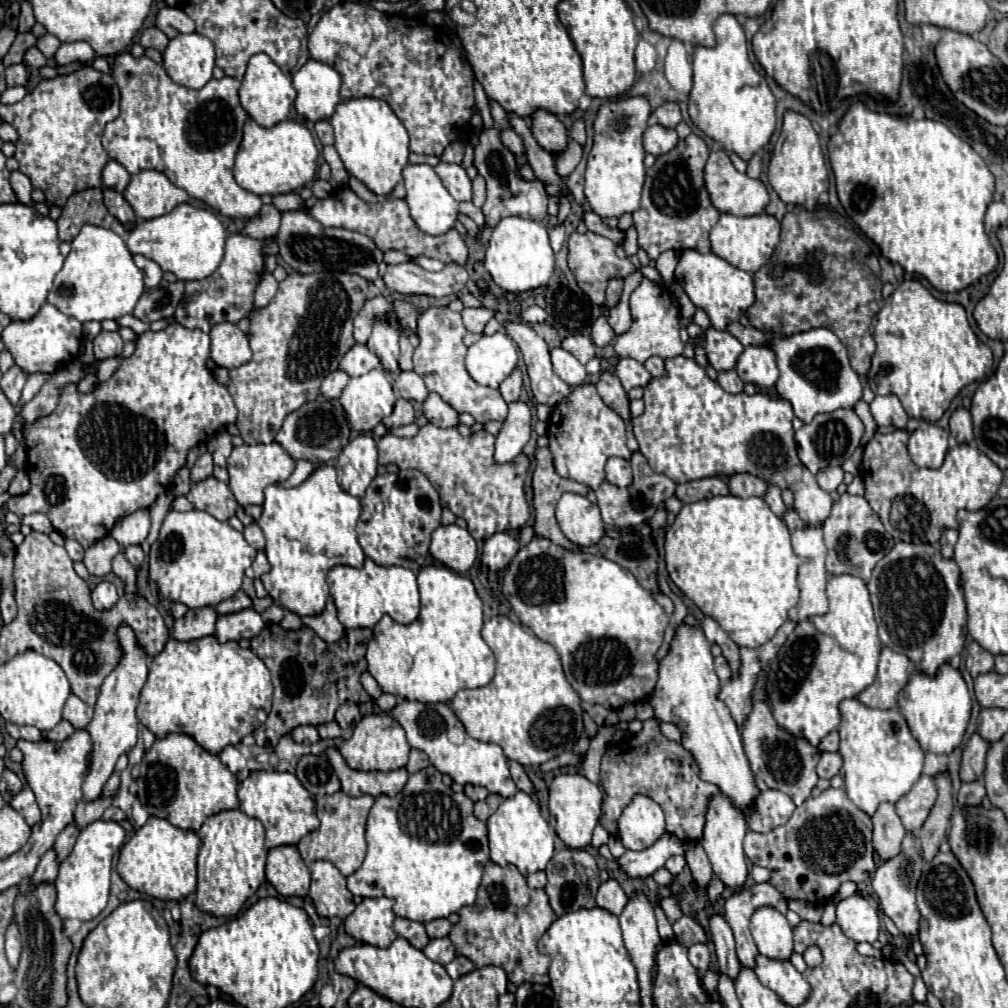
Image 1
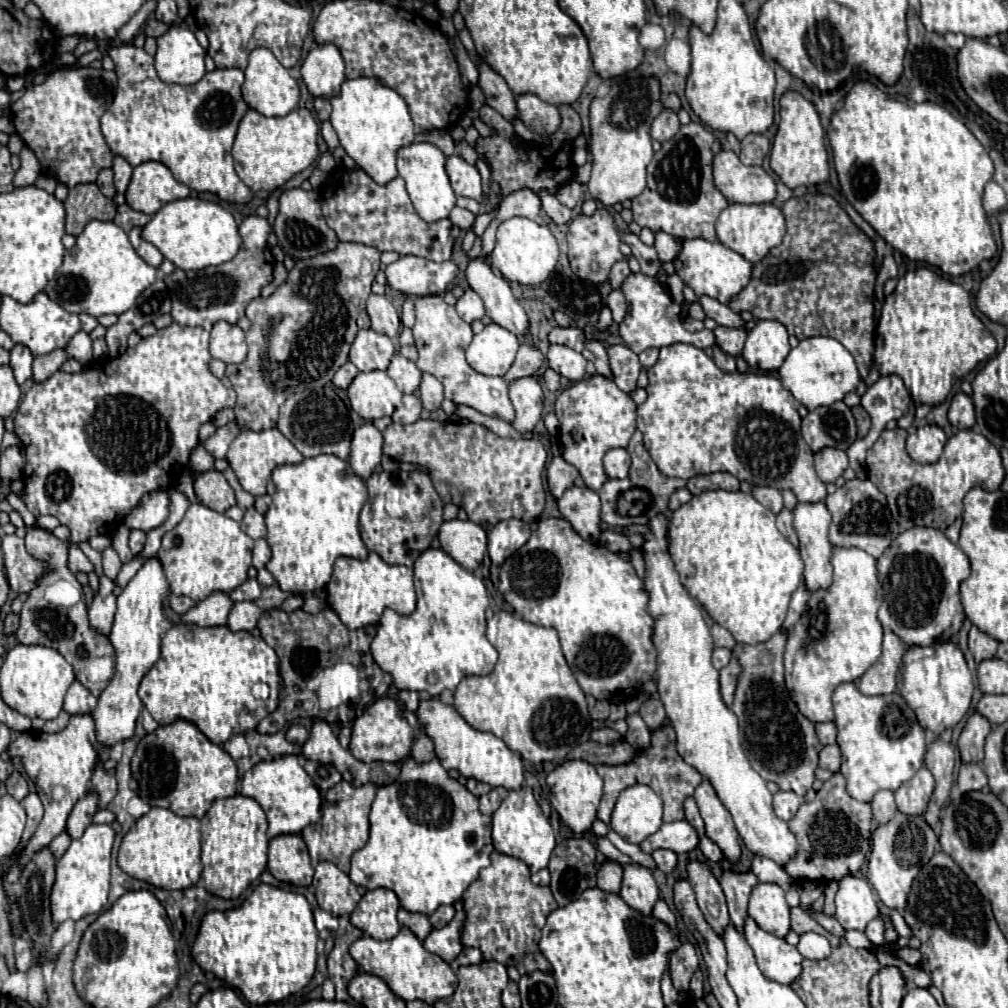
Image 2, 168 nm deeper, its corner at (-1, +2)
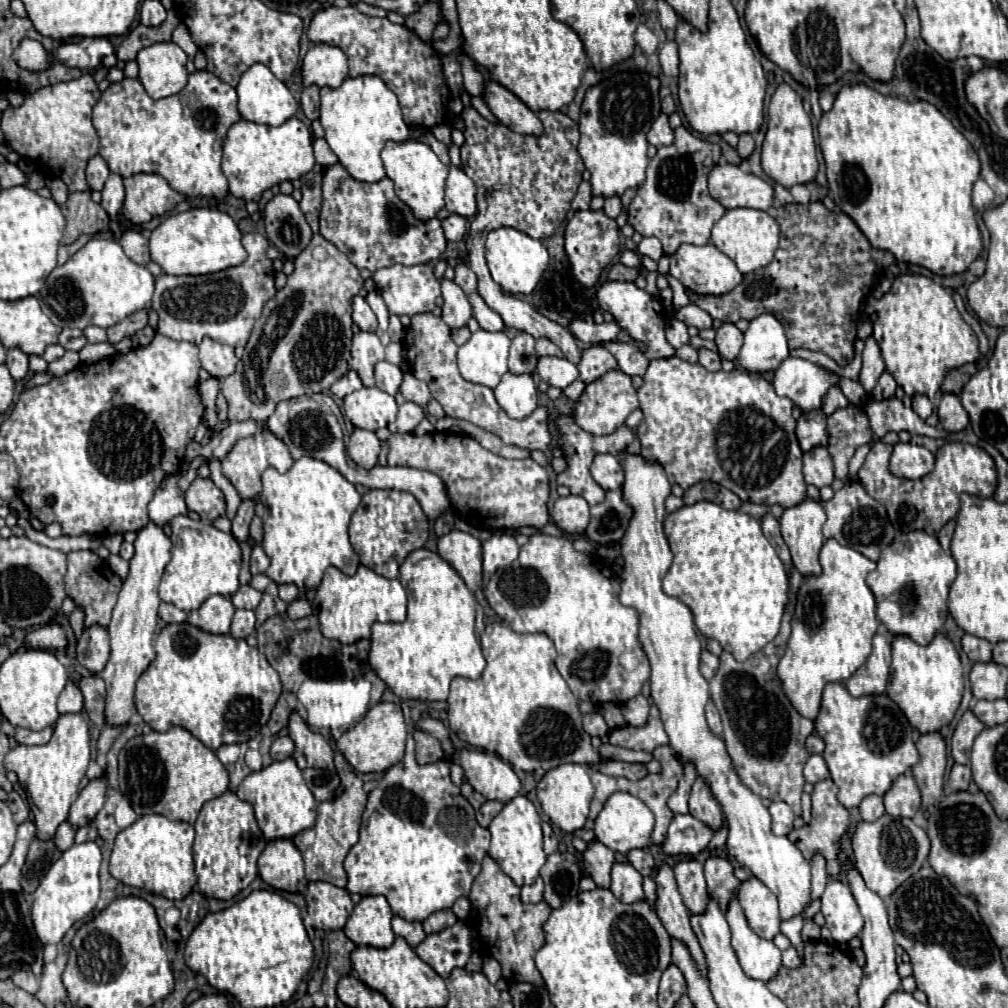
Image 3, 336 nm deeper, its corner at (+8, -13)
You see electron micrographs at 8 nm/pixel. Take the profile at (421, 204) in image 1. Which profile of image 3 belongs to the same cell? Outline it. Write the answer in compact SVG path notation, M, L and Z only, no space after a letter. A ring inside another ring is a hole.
M407 140L403 144L387 142L381 158L387 176L393 180L397 188L397 196L401 196L401 200L405 200L409 208L413 208L417 220L433 220L437 212L443 208L443 190L445 190L445 178L449 168L441 164L441 160L433 154L429 146L415 140Z

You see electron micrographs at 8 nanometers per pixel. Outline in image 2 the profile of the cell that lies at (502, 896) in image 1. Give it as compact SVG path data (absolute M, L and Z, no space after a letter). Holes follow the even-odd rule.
M492 851L490 859L492 859L490 867L480 871L478 879L470 885L470 889L466 889L466 893L462 897L464 899L464 911L466 911L466 925L464 925L464 933L462 933L464 947L478 947L486 961L494 959L502 965L514 965L520 971L520 975L532 973L536 969L550 973L552 971L550 963L542 955L538 941L540 941L546 917L558 907L552 891L548 887L538 887L530 881L530 869L524 861L502 855L498 851Z

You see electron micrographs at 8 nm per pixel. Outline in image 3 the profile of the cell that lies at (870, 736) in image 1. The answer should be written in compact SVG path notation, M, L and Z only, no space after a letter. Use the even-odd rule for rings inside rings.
M827 684L815 730L825 740L823 758L833 782L839 786L837 798L847 810L857 808L865 796L883 796L919 760L915 730L899 706L885 694L853 698L843 684Z

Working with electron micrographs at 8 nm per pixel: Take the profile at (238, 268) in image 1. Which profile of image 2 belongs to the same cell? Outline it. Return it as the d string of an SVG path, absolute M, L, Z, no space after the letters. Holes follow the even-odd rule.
M250 215L240 225L242 245L236 257L228 263L206 267L200 271L182 271L174 269L174 273L164 277L164 283L170 291L172 299L172 319L178 325L190 325L190 327L204 327L206 331L212 329L216 321L228 321L236 325L240 317L244 317L246 305L256 299L268 283L272 283L272 271L274 271L274 257L268 247L268 237L272 233L272 227L266 219L260 219L256 215Z

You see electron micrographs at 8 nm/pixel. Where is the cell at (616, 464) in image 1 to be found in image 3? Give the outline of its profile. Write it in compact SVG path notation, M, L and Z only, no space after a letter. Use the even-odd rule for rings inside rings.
M597 454L591 466L591 476L603 490L619 490L623 486L623 466L611 454Z

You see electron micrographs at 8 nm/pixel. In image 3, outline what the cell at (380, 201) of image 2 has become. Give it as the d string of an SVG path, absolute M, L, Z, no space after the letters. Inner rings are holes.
M329 166L323 174L323 198L351 198L351 200L323 200L319 216L319 232L337 250L345 252L347 258L357 268L367 268L371 272L393 266L393 264L427 264L439 260L445 252L447 240L437 218L421 222L413 212L397 198L393 182L389 178L367 184L349 176L341 166Z

